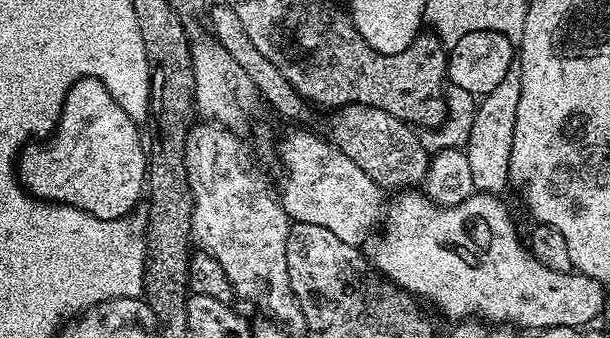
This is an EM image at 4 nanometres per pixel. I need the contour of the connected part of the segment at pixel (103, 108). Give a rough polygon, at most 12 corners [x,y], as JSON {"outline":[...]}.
{"outline":[[96,78],[54,134],[19,151],[19,183],[101,220],[145,194],[140,127]]}

